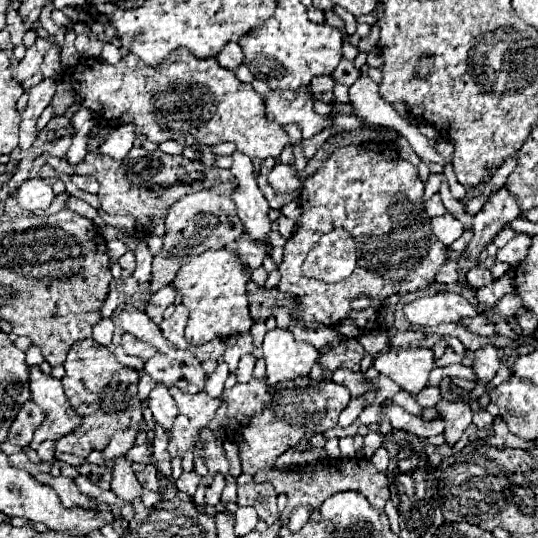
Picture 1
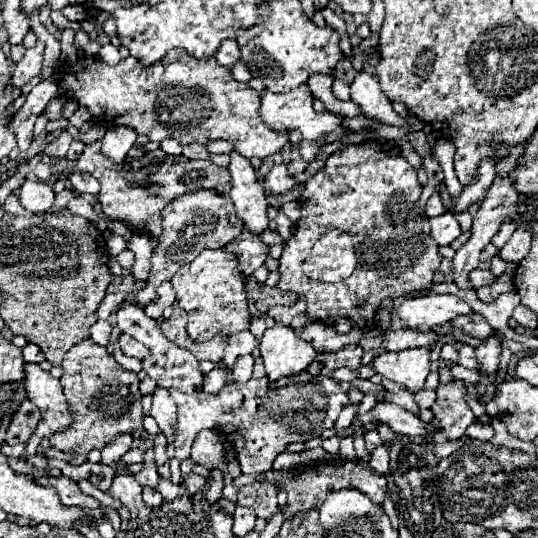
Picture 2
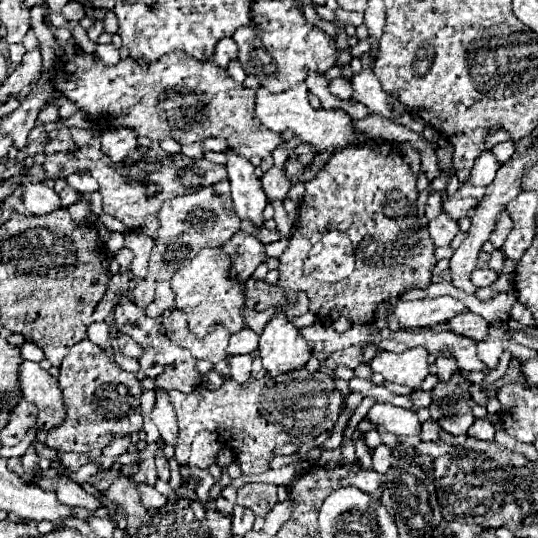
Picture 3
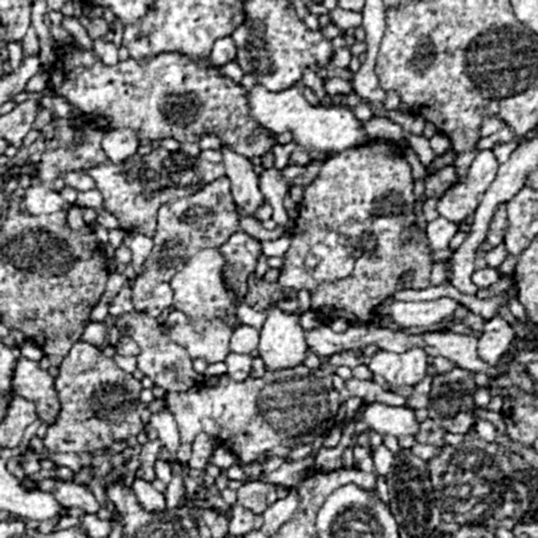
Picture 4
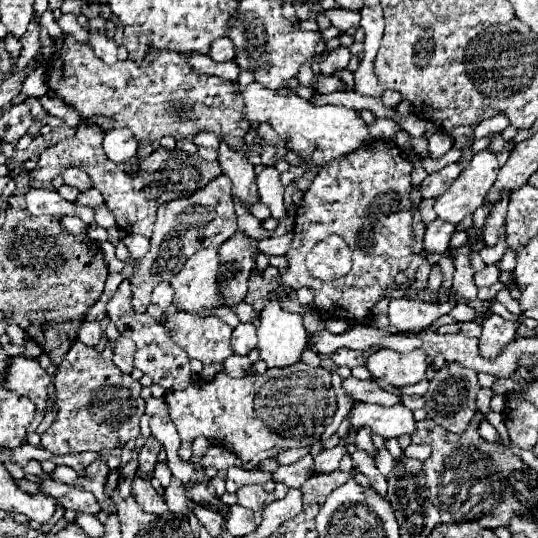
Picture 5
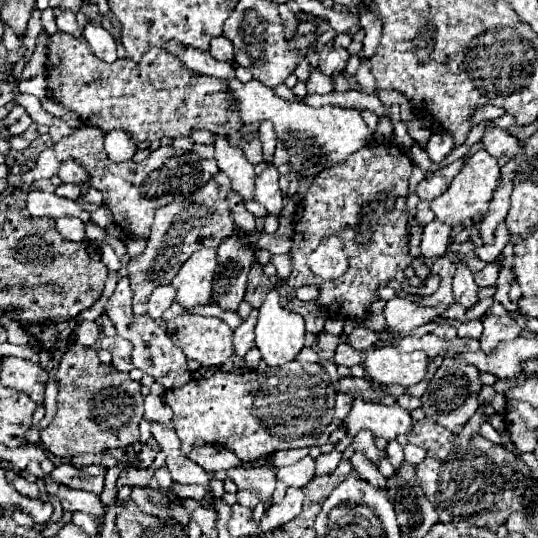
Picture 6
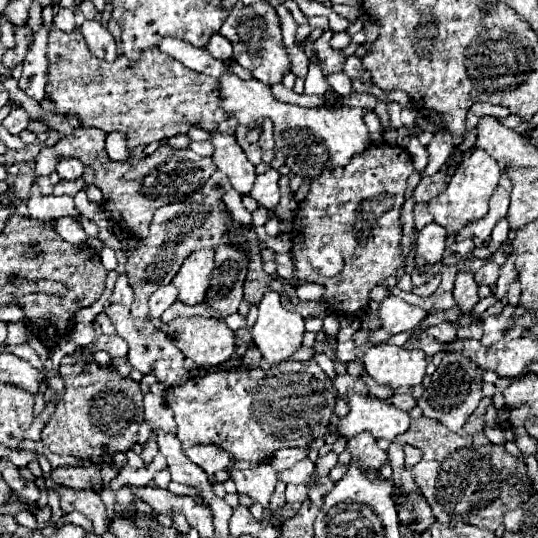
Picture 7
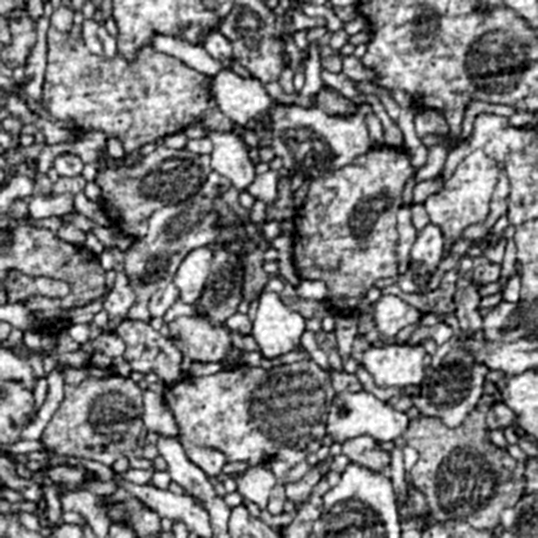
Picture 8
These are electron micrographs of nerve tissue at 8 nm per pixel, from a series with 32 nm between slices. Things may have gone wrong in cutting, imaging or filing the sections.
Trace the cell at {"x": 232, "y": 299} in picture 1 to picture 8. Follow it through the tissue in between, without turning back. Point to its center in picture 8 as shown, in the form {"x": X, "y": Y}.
{"x": 192, "y": 273}

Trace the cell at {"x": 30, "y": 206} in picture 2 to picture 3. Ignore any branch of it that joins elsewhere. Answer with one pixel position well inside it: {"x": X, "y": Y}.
{"x": 39, "y": 199}

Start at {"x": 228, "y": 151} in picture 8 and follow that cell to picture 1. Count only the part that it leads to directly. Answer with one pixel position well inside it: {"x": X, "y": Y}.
{"x": 252, "y": 205}

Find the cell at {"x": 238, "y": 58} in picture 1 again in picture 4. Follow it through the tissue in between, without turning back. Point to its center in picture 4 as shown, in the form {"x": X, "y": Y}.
{"x": 224, "y": 52}

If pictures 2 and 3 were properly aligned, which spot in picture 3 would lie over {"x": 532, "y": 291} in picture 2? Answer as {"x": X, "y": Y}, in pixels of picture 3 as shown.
{"x": 532, "y": 291}

